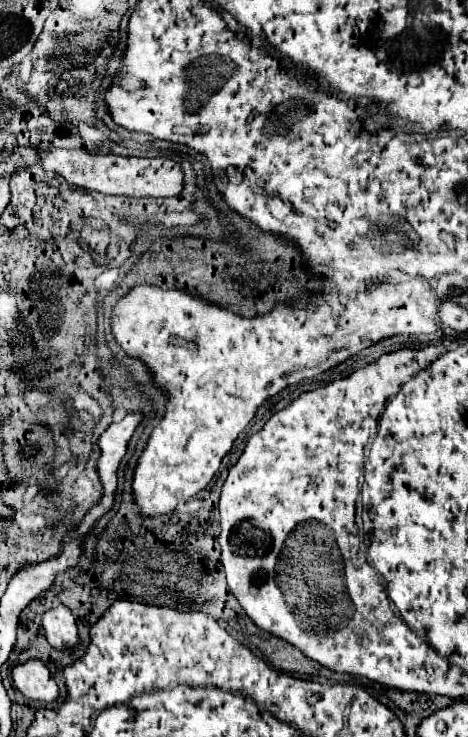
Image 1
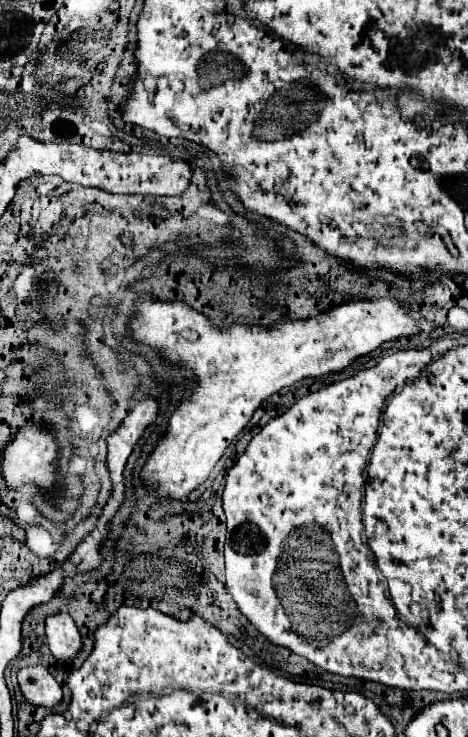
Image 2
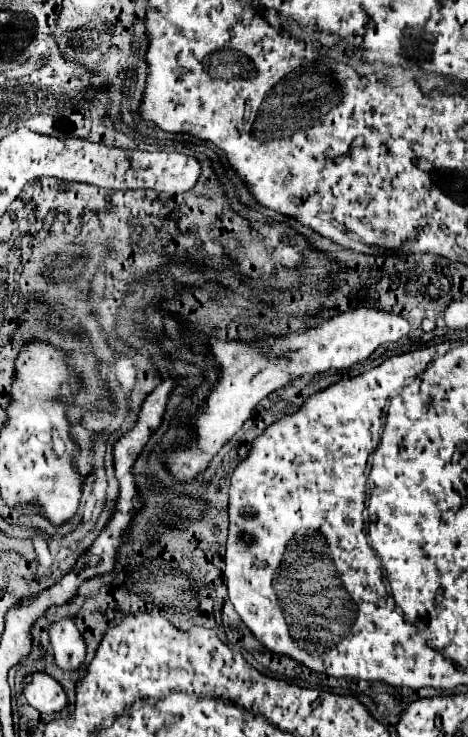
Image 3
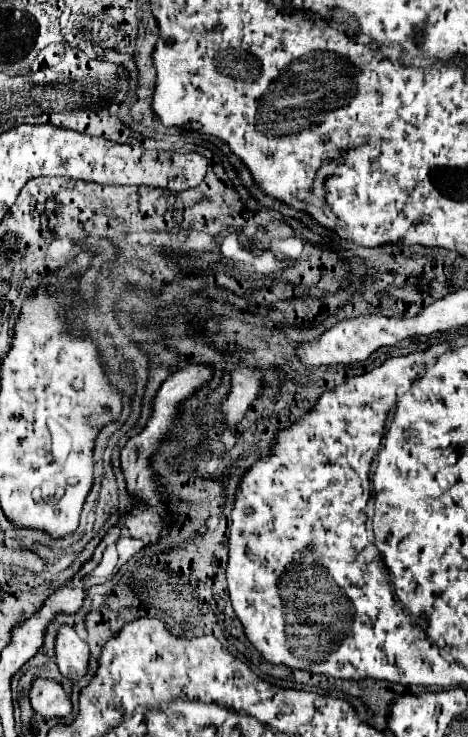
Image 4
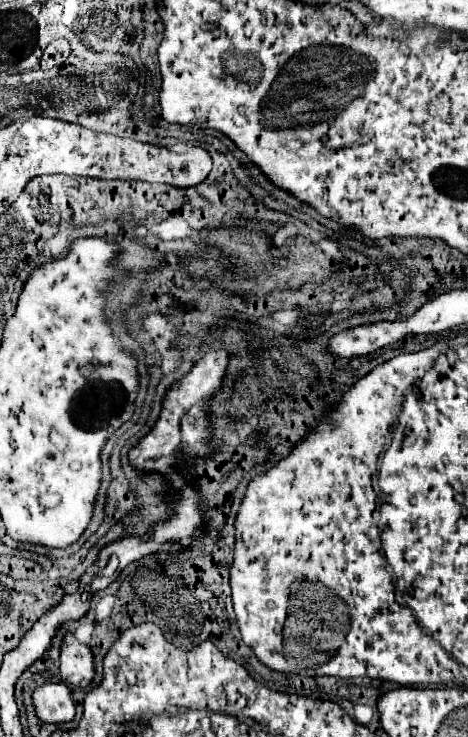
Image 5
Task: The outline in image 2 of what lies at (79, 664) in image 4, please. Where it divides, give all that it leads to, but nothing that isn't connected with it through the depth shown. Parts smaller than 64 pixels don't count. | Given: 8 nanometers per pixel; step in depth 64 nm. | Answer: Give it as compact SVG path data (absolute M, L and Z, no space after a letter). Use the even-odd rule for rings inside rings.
M58 614L46 620L46 640L54 658L62 662L70 662L82 648L82 636L70 614Z

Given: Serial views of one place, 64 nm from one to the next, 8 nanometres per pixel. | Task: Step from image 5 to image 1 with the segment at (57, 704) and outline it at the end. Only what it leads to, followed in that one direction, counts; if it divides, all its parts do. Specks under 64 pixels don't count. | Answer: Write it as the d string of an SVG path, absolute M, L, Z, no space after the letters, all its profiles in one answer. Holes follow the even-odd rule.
M30 660L12 670L16 688L30 700L54 702L58 698L58 684L50 670L40 660Z

